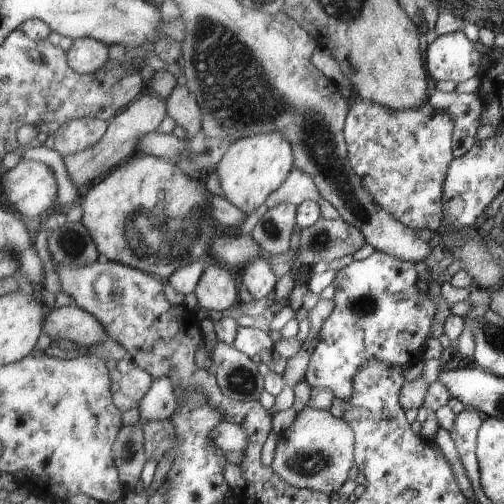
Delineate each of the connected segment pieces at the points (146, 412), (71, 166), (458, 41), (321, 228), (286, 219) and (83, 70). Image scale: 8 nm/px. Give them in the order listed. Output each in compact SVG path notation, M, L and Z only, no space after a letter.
M170 378L154 379L150 392L139 402L139 416L147 421L171 419L179 408L175 386Z
M145 94L108 120L110 122L108 132L97 145L64 157L69 176L75 186L79 190L82 186L90 186L95 182L95 178L103 178L109 170L131 159L136 153L137 141L143 135L157 130L159 124L165 120L165 116L168 116L167 107L167 101L163 97L157 98L157 96Z
M447 33L437 37L427 49L427 70L431 78L461 84L480 75L481 52L464 33Z
M321 217L313 226L302 229L300 234L296 256L300 269L323 260L331 262L335 258L353 256L368 244L363 231L343 218Z
M282 203L269 208L251 231L255 240L265 252L271 255L286 255L291 248L291 238L298 226L298 206Z
M87 37L74 39L73 44L66 49L70 65L81 74L96 73L110 59L110 46L97 39Z

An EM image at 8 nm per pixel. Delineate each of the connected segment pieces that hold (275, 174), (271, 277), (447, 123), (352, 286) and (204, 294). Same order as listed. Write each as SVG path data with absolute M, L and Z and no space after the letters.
M272 131L239 139L234 142L215 170L223 196L246 215L266 204L271 196L290 177L295 168L294 148L285 135Z
M260 257L244 268L242 285L250 293L253 301L262 301L273 292L278 278L270 258Z
M367 99L356 100L346 120L346 143L350 163L362 185L374 196L383 211L390 212L405 226L413 230L428 228L433 234L444 228L444 208L447 173L454 160L454 118L447 112L435 108L429 101L418 109L395 109Z
M377 250L366 259L363 259L362 261L353 261L345 268L336 271L336 277L333 282L333 285L335 286L334 299L336 307L333 314L327 319L327 322L325 322L321 329L319 344L311 357L310 365L308 366L305 375L305 380L309 386L311 388L331 389L335 393L336 398L339 398L341 401L348 401L354 395L354 378L358 376L359 371L371 359L377 359L387 365L401 368L413 366L418 360L423 361L423 348L425 348L425 344L427 344L427 340L431 338L431 332L433 332L433 318L435 318L435 314L437 314L437 304L429 300L427 293L423 293L419 290L417 282L419 282L420 277L421 267L417 266L415 263L399 260L399 258L395 258L395 256Z
M213 265L204 272L194 295L199 306L223 313L238 303L239 288L233 274L220 265Z

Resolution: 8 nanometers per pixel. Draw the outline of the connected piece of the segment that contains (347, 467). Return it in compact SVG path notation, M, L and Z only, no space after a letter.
M305 406L300 410L295 422L280 434L271 466L284 481L298 489L311 489L335 497L339 488L349 480L349 472L356 462L356 434L354 427L343 416L335 417L331 412Z

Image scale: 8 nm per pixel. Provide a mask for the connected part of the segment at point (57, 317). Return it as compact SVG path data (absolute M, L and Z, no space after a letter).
M75 304L53 308L43 323L43 332L52 342L71 340L76 346L85 348L103 342L108 336L99 319Z

